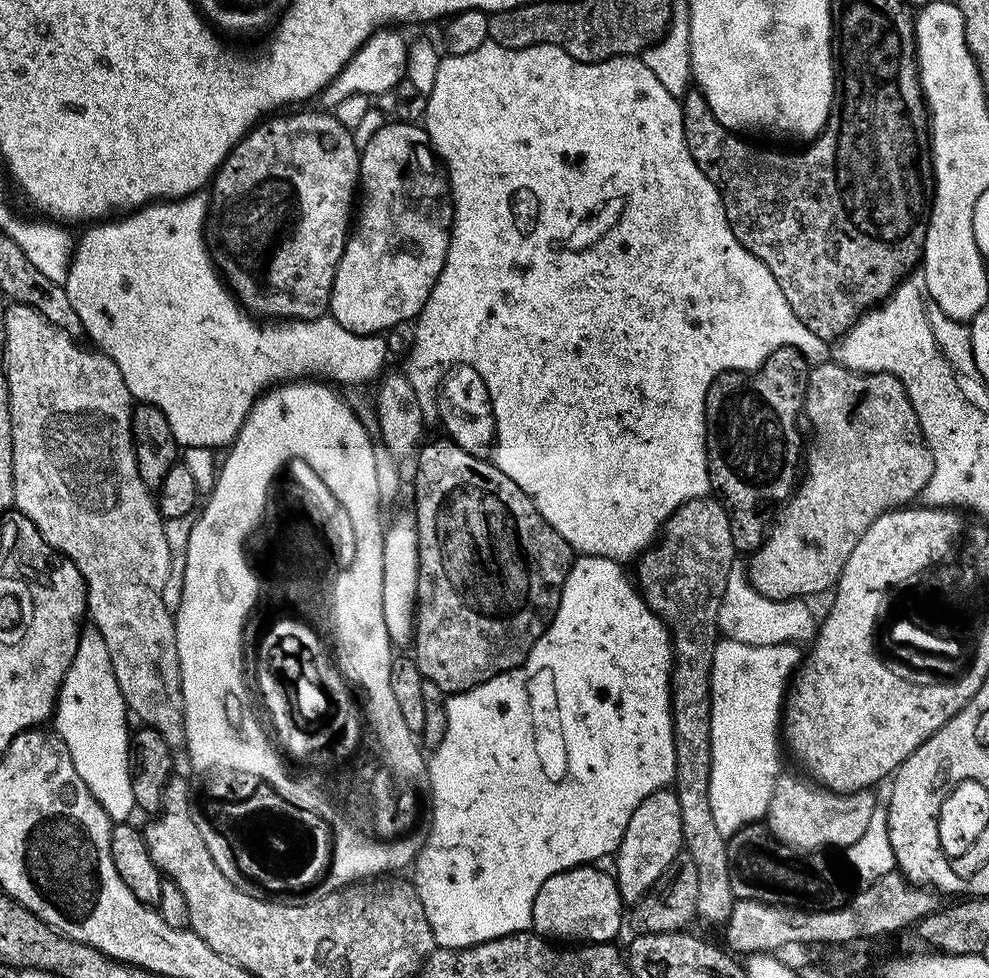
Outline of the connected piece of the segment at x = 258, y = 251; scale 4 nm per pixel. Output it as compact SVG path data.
M292 110L289 116L280 116L284 114L272 114L260 121L251 132L245 132L244 137L236 144L232 152L224 159L220 169L216 172L214 179L211 181L212 196L208 200L208 223L204 225L204 234L208 242L208 251L212 254L212 262L216 265L223 281L228 285L229 289L234 293L237 300L249 313L255 314L260 318L275 318L277 321L286 320L315 320L317 316L325 315L326 309L329 307L332 299L332 283L336 277L338 270L338 262L344 253L344 247L350 235L350 225L354 220L354 201L358 196L358 185L360 183L360 153L361 149L356 148L354 138L352 137L353 129L342 126L342 122L338 122L338 118L328 110L319 110L320 112L296 112L300 110Z

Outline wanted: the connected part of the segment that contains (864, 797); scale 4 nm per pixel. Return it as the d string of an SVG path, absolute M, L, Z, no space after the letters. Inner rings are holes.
M781 771L776 779L774 794L770 798L766 827L782 844L793 850L812 854L815 848L841 848L847 850L866 831L878 805L875 791L831 792L803 775L795 776ZM804 779L804 780L803 780ZM805 848L805 849L804 849Z

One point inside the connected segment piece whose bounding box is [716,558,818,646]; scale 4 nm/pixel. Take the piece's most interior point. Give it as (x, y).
(746, 616)

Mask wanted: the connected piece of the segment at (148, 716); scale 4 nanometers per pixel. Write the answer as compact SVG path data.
M25 304L7 305L8 313L2 320L2 327L6 330L6 338L2 341L2 348L8 355L6 367L8 369L8 401L10 402L10 418L12 419L12 461L14 462L14 504L21 514L30 518L34 526L46 538L50 546L54 546L62 555L70 557L74 566L84 579L84 587L88 590L87 615L92 616L91 623L100 631L106 642L106 650L110 650L110 662L114 666L114 678L118 678L118 686L122 690L122 698L127 704L129 713L140 719L139 723L146 728L158 730L162 738L174 750L184 744L186 723L184 721L184 699L182 698L182 674L180 673L180 659L178 658L178 642L176 641L176 622L174 614L166 610L162 602L162 588L166 585L166 576L170 571L170 549L166 542L165 519L160 515L157 501L153 493L142 482L136 465L136 455L132 445L132 410L134 401L126 382L122 382L122 370L104 352L95 347L83 348L69 332L63 332L54 326L41 312L35 312Z

